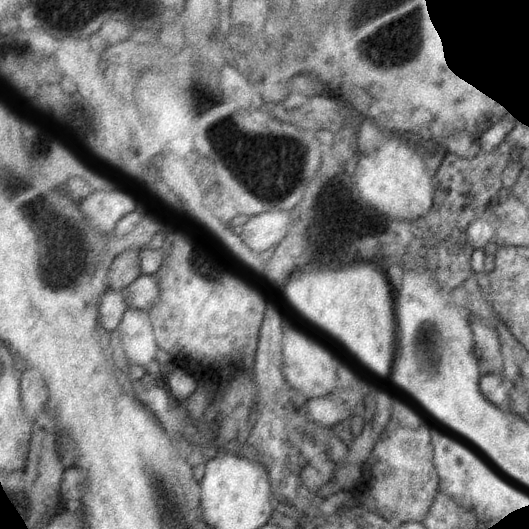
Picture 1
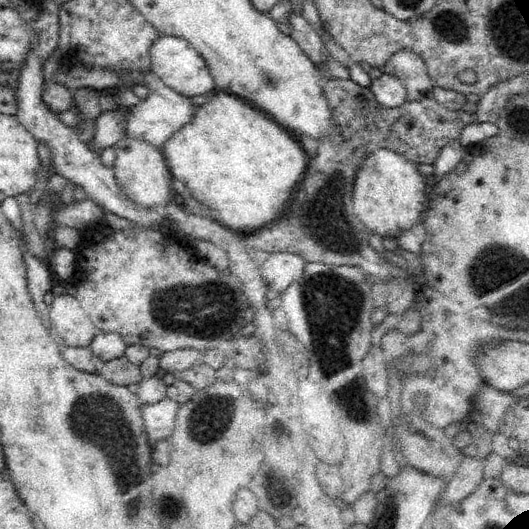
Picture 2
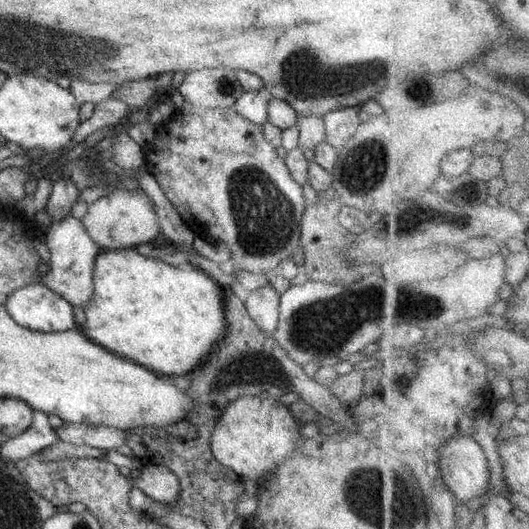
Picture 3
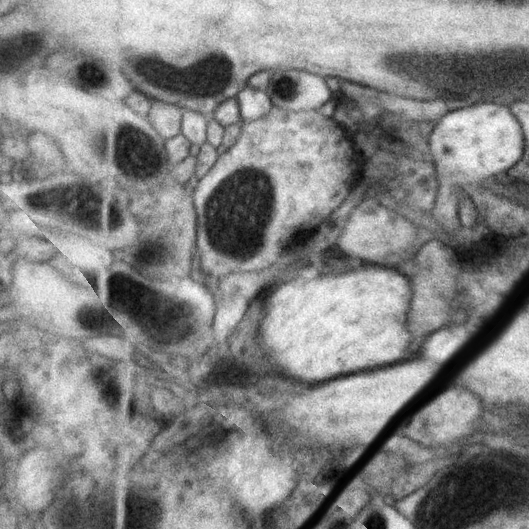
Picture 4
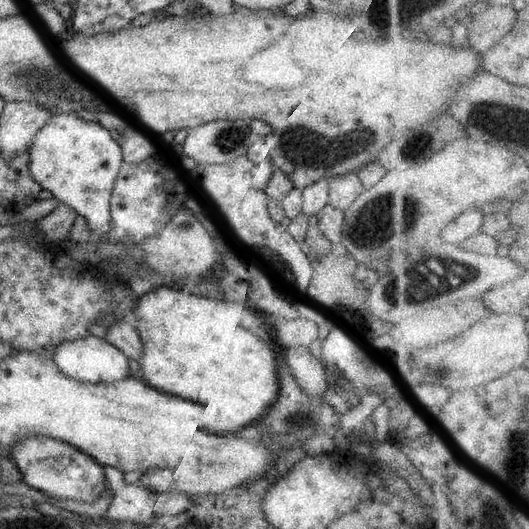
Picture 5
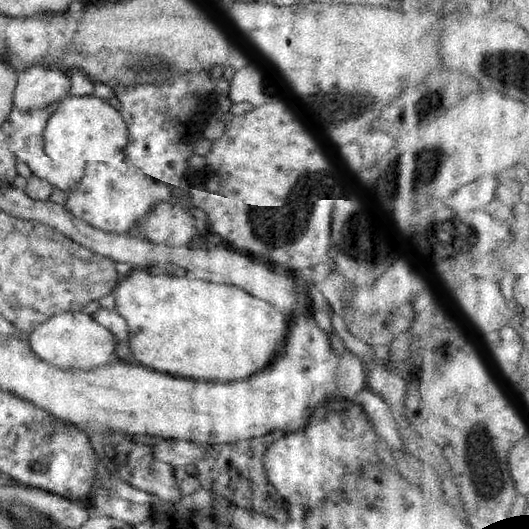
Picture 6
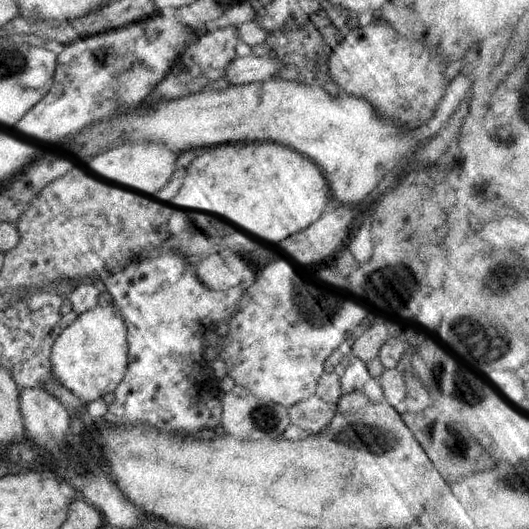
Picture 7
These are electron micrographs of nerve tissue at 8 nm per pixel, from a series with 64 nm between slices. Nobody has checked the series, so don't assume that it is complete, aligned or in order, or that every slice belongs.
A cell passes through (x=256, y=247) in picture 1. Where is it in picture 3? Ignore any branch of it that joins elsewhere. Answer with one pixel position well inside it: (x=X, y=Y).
(x=262, y=304)

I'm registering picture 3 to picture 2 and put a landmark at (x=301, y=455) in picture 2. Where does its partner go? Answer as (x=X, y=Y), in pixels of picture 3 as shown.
(x=438, y=231)

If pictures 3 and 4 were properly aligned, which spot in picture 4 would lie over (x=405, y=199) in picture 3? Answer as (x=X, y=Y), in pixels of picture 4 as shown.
(x=93, y=184)

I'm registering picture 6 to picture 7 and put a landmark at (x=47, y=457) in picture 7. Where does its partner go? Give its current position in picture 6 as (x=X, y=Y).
(x=52, y=38)

